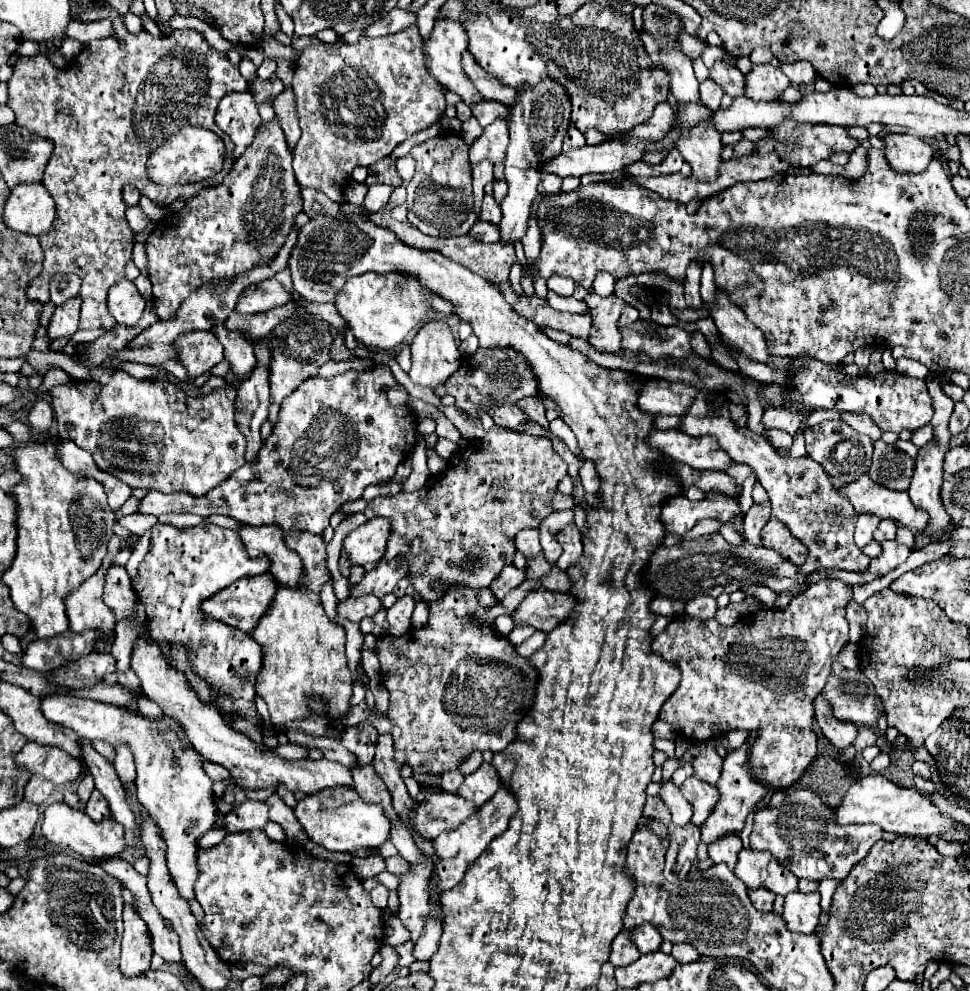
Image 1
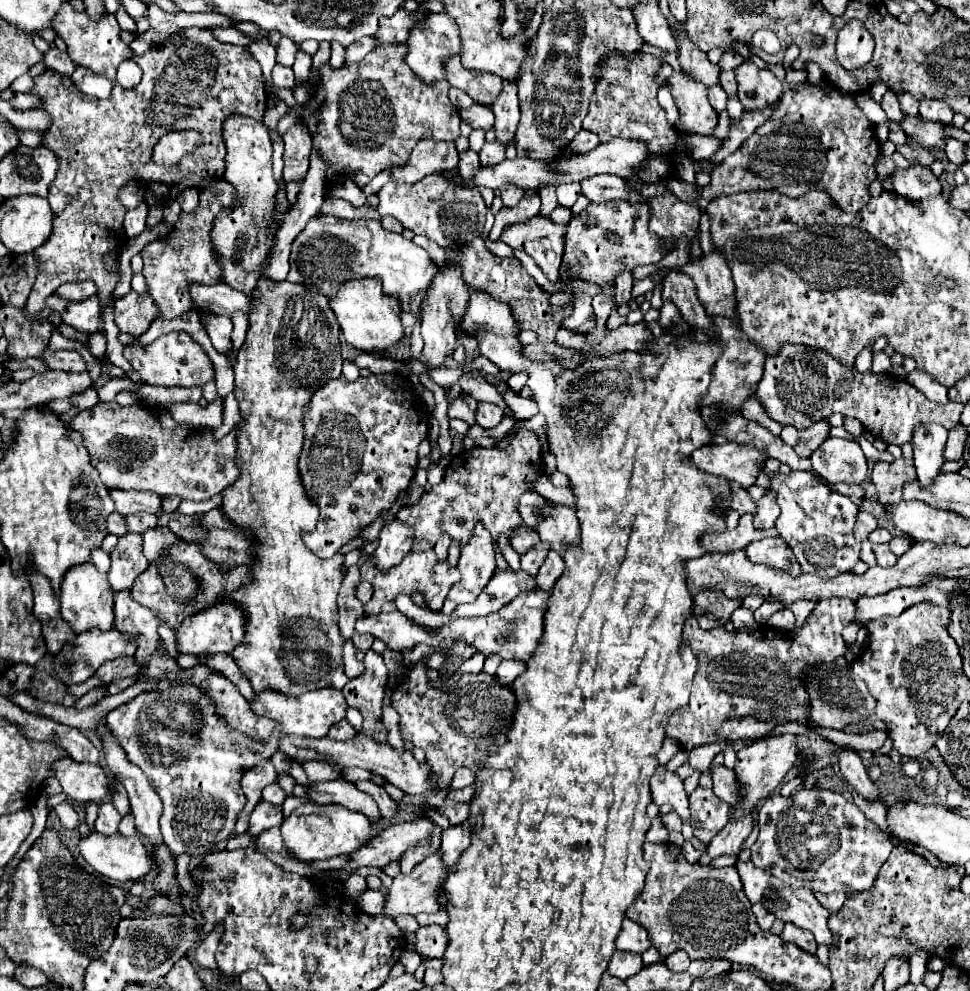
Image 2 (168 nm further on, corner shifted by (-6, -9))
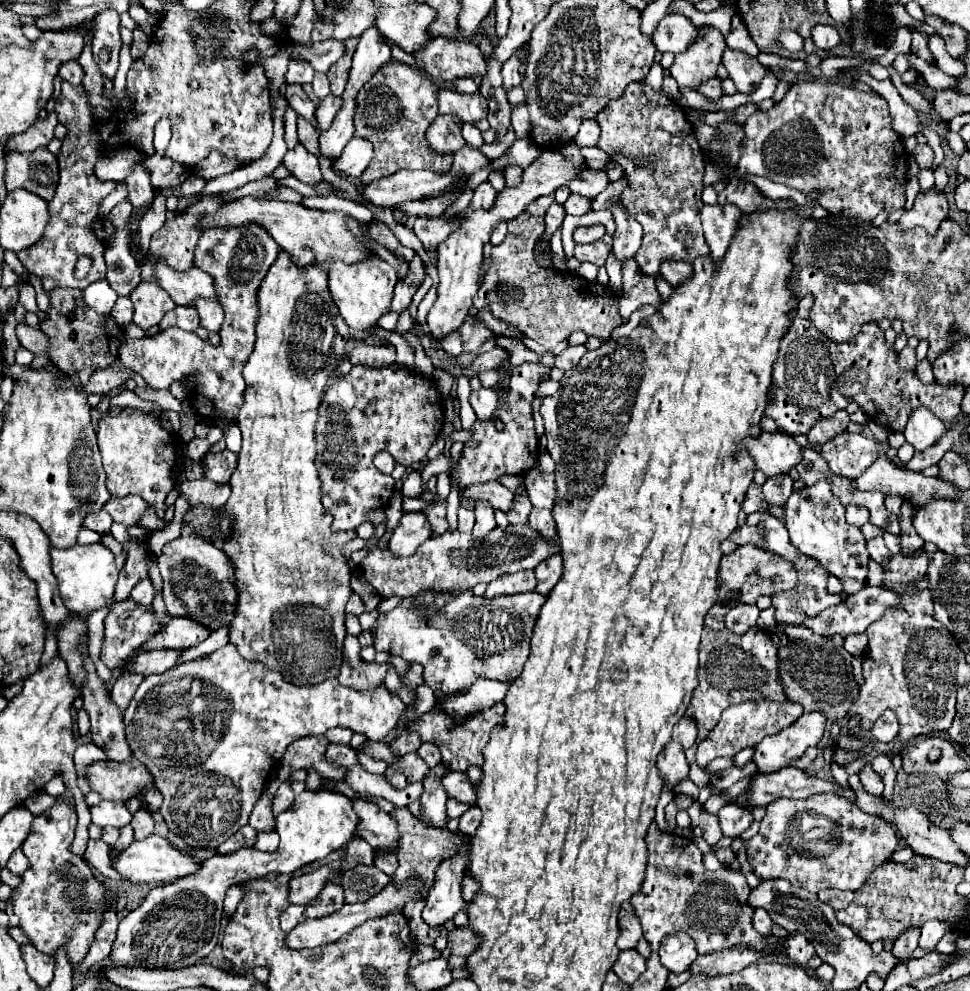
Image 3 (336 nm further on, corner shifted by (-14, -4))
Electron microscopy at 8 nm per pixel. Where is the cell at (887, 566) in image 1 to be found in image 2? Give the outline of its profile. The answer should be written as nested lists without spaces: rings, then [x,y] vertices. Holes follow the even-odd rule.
[[[880,544],[880,546],[872,546],[872,550],[874,550],[874,554],[876,554],[876,562],[878,562],[878,566],[882,566],[882,568],[894,566],[896,560],[898,560],[898,558],[890,552],[890,548],[884,546],[884,544]]]

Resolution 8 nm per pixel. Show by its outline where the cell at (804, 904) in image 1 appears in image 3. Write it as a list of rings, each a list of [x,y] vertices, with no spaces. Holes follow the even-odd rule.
[[[788,935],[784,939],[784,949],[786,949],[786,955],[800,967],[816,969],[822,965],[822,959],[816,955],[812,943],[808,943],[804,935]]]

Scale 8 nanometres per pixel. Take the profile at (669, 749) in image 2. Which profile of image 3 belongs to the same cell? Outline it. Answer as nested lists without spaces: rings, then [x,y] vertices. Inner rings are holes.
[[[680,719],[678,725],[674,727],[674,733],[672,733],[674,741],[680,741],[680,745],[684,749],[690,749],[696,741],[696,725],[690,721],[690,719]]]

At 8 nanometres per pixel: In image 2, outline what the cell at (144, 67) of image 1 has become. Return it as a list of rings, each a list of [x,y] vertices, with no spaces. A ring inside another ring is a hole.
[[[64,2],[60,6],[60,10],[56,12],[56,16],[52,18],[52,30],[60,38],[64,38],[64,42],[68,46],[68,54],[76,64],[90,68],[96,74],[108,76],[114,84],[114,90],[108,100],[98,100],[98,98],[82,94],[68,76],[58,74],[54,70],[48,70],[42,76],[34,78],[32,92],[36,92],[42,98],[42,108],[52,116],[52,128],[46,134],[42,134],[44,146],[56,154],[60,168],[58,168],[58,174],[56,174],[54,182],[50,184],[50,192],[48,192],[48,202],[50,202],[50,208],[54,214],[52,236],[40,248],[36,248],[32,252],[32,256],[38,262],[38,276],[36,276],[36,282],[34,282],[28,302],[26,302],[32,318],[40,314],[46,298],[50,294],[54,294],[54,290],[58,290],[58,286],[72,282],[72,280],[96,282],[102,308],[106,308],[106,304],[112,300],[112,290],[116,288],[118,276],[104,268],[102,256],[108,250],[116,250],[124,242],[122,220],[124,220],[126,208],[118,202],[118,190],[124,184],[136,182],[144,176],[144,172],[148,170],[148,164],[152,160],[152,150],[164,134],[180,132],[180,130],[196,130],[206,138],[206,142],[194,150],[194,158],[198,158],[198,160],[186,160],[180,166],[184,170],[184,174],[190,174],[190,176],[180,176],[180,182],[174,182],[170,176],[162,176],[162,178],[154,176],[152,178],[154,182],[182,184],[186,180],[186,186],[192,186],[192,176],[200,176],[200,180],[204,180],[206,176],[212,176],[218,180],[224,174],[224,156],[226,156],[226,144],[222,138],[224,120],[232,114],[248,116],[256,121],[262,120],[264,112],[266,112],[266,104],[268,104],[260,64],[250,56],[248,50],[234,46],[234,44],[218,42],[214,38],[212,30],[208,30],[208,28],[188,28],[186,32],[182,33],[179,41],[150,48],[142,56],[130,56],[130,60],[134,60],[142,68],[142,80],[132,90],[126,90],[126,88],[118,86],[118,82],[116,82],[116,34],[112,32],[112,16],[110,14],[104,14],[104,20],[100,20],[100,24],[92,24],[92,20],[88,20],[84,16],[84,12],[76,12],[68,2]]]

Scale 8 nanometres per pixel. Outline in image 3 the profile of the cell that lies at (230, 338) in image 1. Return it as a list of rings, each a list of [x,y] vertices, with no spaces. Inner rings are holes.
[[[196,299],[194,307],[198,309],[200,315],[200,325],[208,331],[218,333],[224,321],[224,309],[220,307],[220,303],[216,301],[208,301],[208,299]]]

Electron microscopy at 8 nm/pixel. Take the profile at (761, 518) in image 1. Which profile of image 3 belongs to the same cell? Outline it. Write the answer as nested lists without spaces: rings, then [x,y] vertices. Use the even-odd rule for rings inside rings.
[[[776,475],[766,479],[766,483],[762,485],[764,491],[764,499],[768,505],[784,505],[788,501],[788,497],[792,495],[792,479],[788,475]]]

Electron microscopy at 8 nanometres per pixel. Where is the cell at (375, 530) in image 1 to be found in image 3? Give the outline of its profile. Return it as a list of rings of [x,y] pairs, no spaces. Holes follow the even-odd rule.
[[[404,513],[392,533],[388,549],[398,557],[414,555],[416,549],[430,537],[430,523],[424,513]]]

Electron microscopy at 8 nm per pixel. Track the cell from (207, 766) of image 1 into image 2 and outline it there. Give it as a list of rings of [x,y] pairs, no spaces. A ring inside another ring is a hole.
[[[274,782],[262,790],[262,800],[272,802],[272,804],[282,804],[286,800],[286,792],[280,788],[278,782]]]

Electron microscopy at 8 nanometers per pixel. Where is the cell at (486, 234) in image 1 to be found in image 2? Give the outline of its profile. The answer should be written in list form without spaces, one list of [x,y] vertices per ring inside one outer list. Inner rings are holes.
[[[544,216],[506,226],[506,230],[502,232],[502,240],[510,248],[524,250],[528,256],[532,256],[550,282],[558,282],[560,278],[564,236],[566,226],[558,226]]]

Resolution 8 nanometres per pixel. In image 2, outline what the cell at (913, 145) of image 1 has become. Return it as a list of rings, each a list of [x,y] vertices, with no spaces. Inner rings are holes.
[[[910,164],[906,170],[898,168],[890,178],[894,182],[894,190],[908,202],[920,202],[942,192],[940,182],[934,178],[930,168],[918,164]]]

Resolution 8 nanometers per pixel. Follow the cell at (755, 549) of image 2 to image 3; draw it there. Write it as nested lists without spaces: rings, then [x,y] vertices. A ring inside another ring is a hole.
[[[748,543],[748,545],[740,545],[734,553],[722,557],[718,579],[722,583],[722,587],[718,589],[718,601],[714,603],[714,607],[710,607],[704,619],[704,625],[716,631],[724,629],[724,617],[732,607],[740,603],[756,603],[760,595],[774,595],[780,591],[790,591],[796,585],[798,571],[796,567],[792,567],[792,563],[788,563],[788,559],[780,559],[780,555],[772,551],[760,551],[760,547],[752,547],[752,543]]]

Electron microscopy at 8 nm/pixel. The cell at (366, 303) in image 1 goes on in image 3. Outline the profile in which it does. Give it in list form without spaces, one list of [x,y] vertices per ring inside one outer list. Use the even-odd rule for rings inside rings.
[[[368,259],[354,265],[344,265],[342,261],[334,261],[328,273],[328,289],[338,305],[340,315],[344,317],[346,325],[352,331],[364,331],[370,333],[374,327],[378,327],[378,319],[392,311],[392,297],[396,287],[396,271],[382,259]]]

